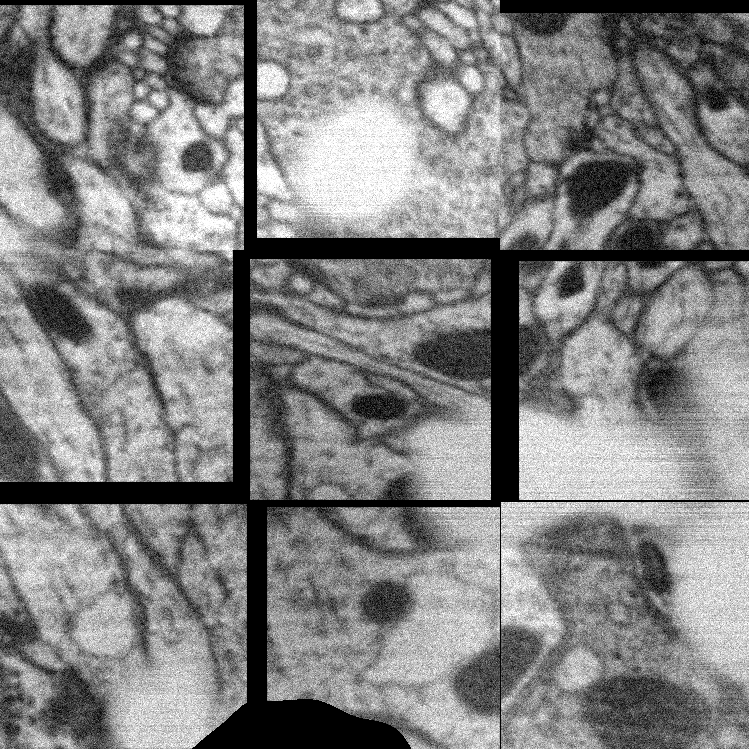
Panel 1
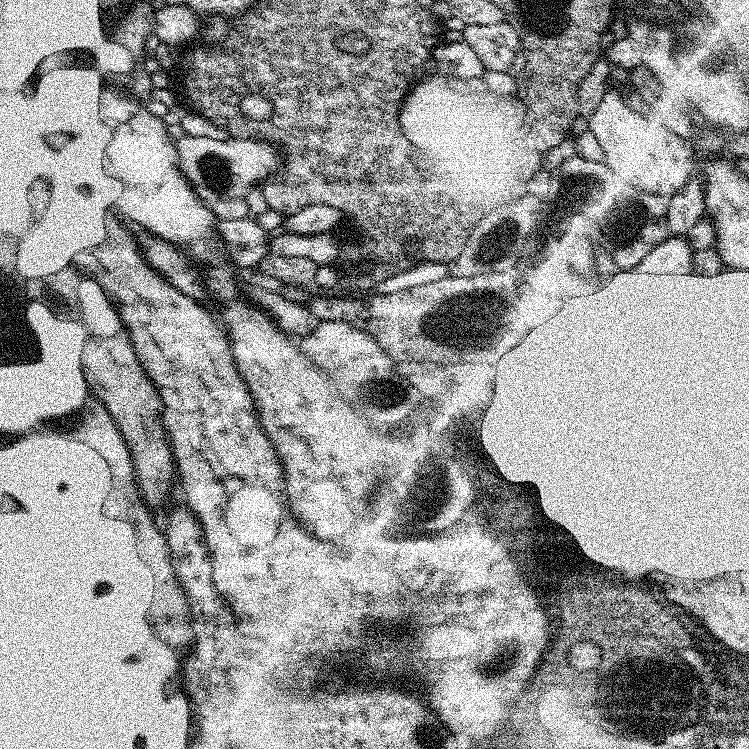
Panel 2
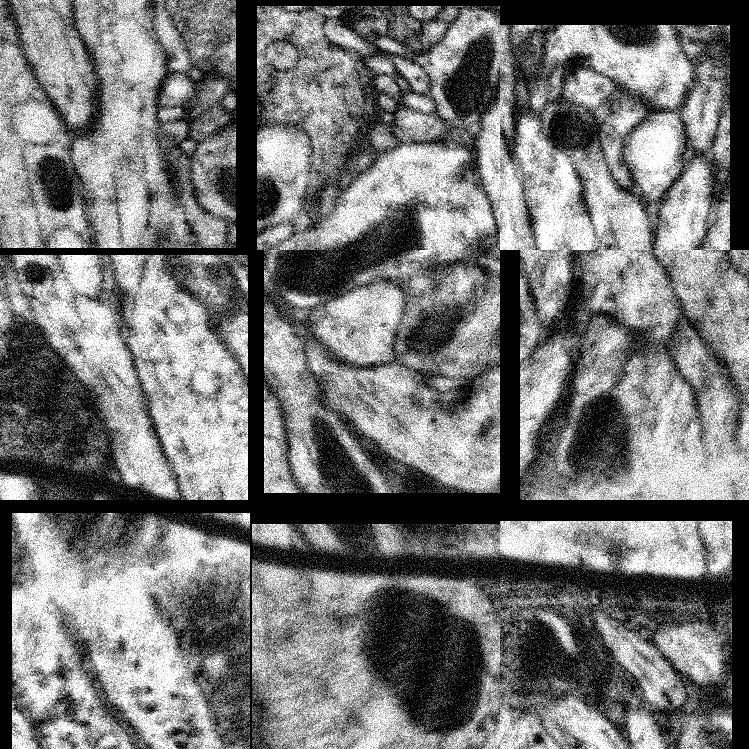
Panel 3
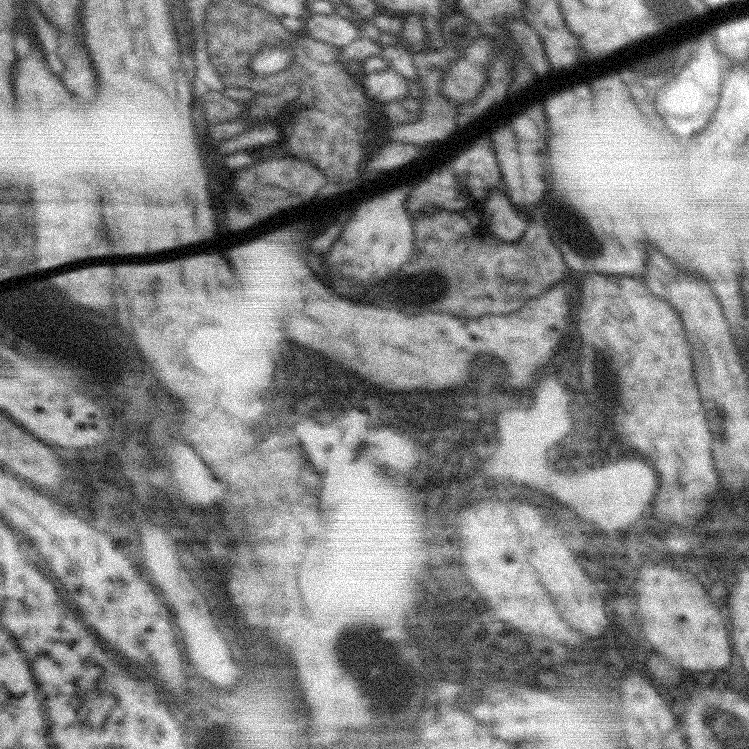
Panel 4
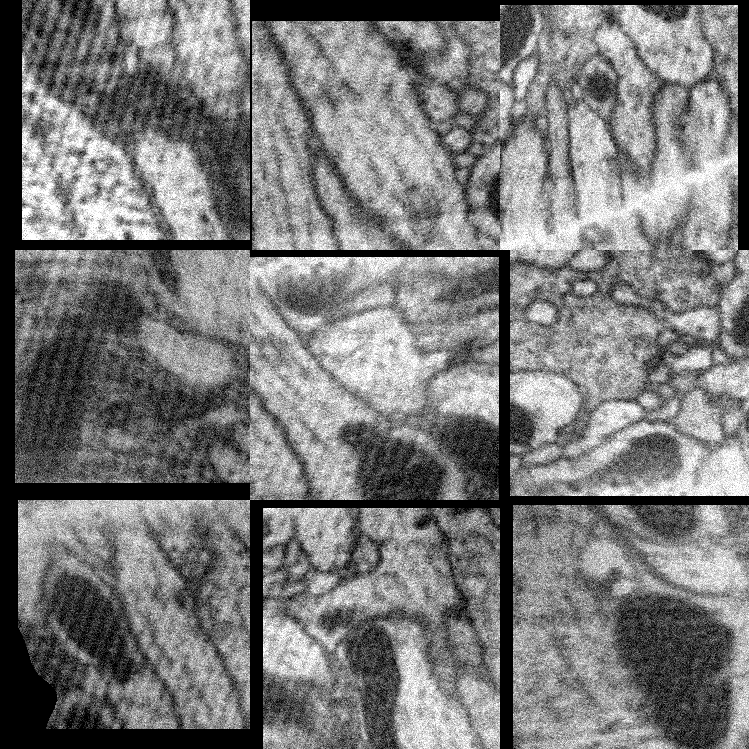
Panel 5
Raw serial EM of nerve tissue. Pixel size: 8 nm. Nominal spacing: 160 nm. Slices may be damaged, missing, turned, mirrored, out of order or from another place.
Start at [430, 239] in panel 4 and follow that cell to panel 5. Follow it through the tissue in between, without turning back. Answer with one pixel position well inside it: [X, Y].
[269, 523]

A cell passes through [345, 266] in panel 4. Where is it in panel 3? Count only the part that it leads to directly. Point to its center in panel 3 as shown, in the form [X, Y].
[361, 329]

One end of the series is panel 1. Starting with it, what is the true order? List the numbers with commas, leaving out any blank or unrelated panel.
1, 2, 5, 3, 4

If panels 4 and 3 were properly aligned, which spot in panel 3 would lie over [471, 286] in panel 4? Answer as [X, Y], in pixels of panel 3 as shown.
[467, 353]

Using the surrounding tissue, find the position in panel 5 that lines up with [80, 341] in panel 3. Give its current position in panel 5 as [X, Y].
[122, 542]

